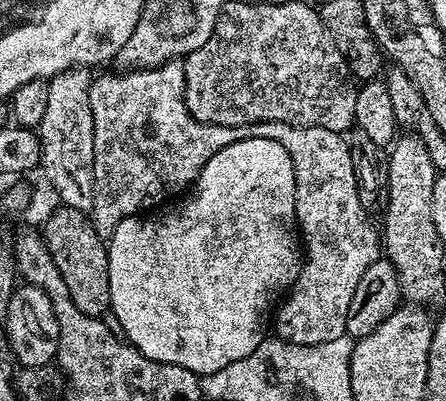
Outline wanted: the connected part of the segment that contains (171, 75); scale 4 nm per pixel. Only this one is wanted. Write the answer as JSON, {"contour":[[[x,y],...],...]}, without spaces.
{"contour":[[[179,60],[155,65],[153,69],[116,73],[97,76],[89,89],[94,119],[93,205],[90,220],[96,227],[96,233],[107,239],[112,236],[118,223],[122,223],[122,219],[143,215],[171,202],[175,193],[183,194],[195,182],[202,167],[206,167],[206,163],[210,163],[210,159],[214,159],[222,147],[230,147],[230,143],[238,143],[242,139],[274,139],[286,147],[294,167],[296,224],[302,238],[300,274],[275,310],[275,336],[292,345],[317,345],[345,336],[348,332],[346,315],[350,311],[350,299],[354,299],[354,291],[366,267],[370,267],[370,263],[378,260],[382,253],[377,226],[375,229],[368,222],[368,213],[360,202],[362,190],[347,140],[341,134],[326,131],[322,127],[277,121],[259,121],[253,125],[202,123],[190,115],[184,102],[184,67]]]}

